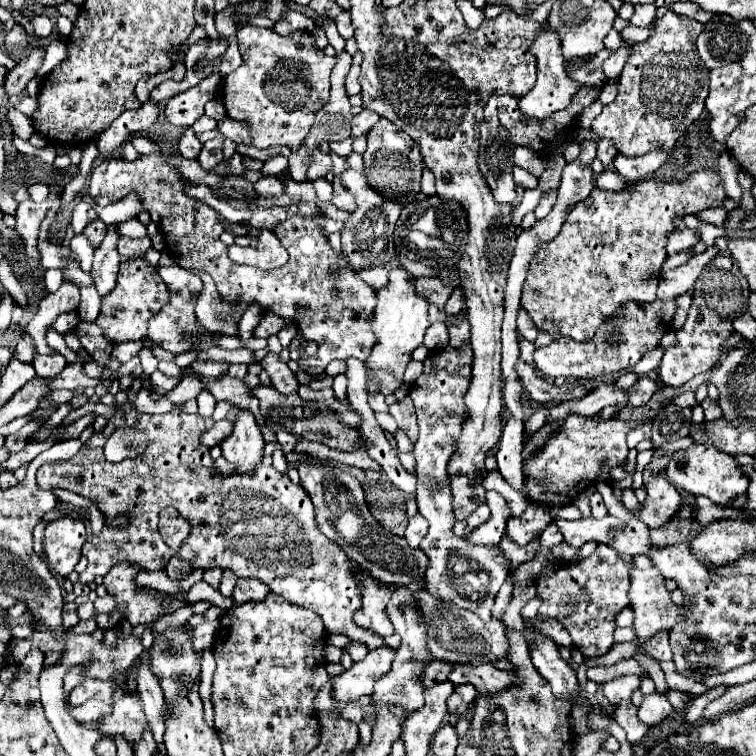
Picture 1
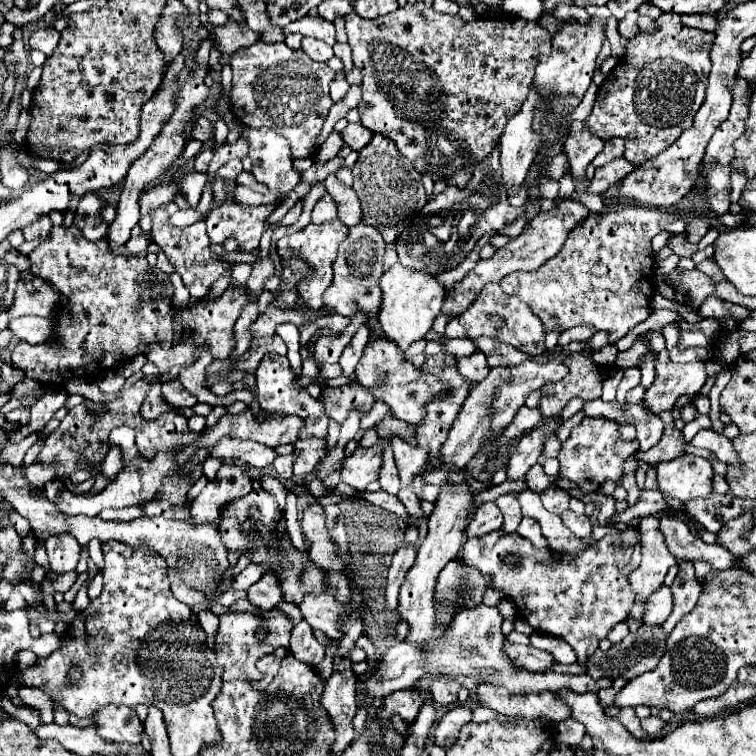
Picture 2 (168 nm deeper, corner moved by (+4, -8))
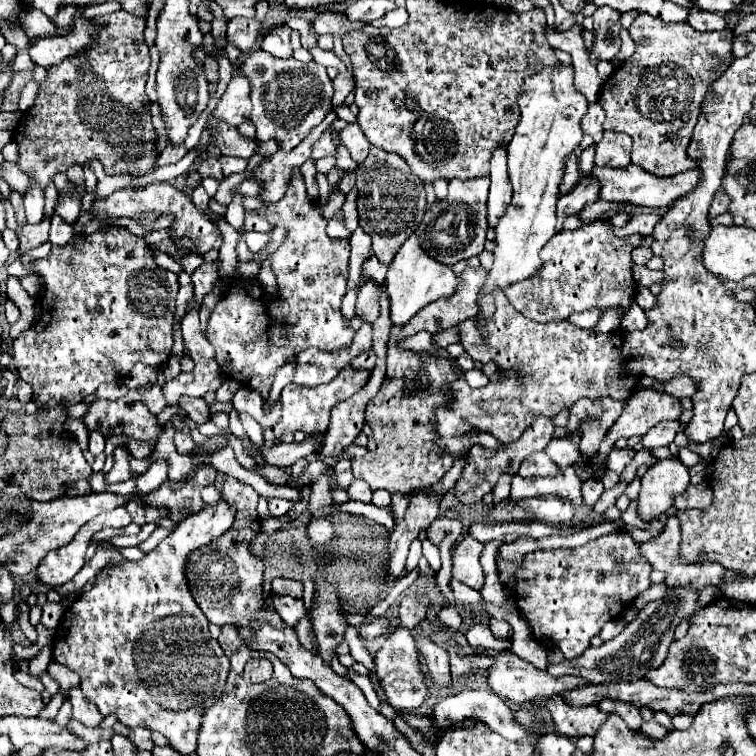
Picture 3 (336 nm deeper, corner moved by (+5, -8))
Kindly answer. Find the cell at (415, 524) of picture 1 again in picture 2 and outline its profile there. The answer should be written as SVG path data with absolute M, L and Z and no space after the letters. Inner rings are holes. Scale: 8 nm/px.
M402 546L392 556L392 564L388 570L388 582L386 582L386 604L390 610L396 610L396 596L398 596L400 584L408 568L414 564L414 558L416 558L416 546Z

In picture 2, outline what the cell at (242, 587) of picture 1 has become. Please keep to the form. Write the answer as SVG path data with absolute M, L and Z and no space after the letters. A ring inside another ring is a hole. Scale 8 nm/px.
M264 574L256 584L248 588L248 600L260 610L272 610L282 600L280 584L276 584L274 574Z

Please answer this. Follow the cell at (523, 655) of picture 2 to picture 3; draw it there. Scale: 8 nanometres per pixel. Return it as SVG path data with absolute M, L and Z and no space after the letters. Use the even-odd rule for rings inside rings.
M677 586L667 590L667 594L661 600L649 602L637 618L625 626L625 630L609 640L603 642L601 648L587 648L587 652L575 660L563 660L559 664L549 664L547 672L553 676L559 674L573 674L585 678L589 684L603 684L603 682L619 682L619 680L637 680L645 678L651 670L659 668L669 652L669 646L673 642L673 630L683 620L691 618L697 610L699 602L699 590L693 586Z

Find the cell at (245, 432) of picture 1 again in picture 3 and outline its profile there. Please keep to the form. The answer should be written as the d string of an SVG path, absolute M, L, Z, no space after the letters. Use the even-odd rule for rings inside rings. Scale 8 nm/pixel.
M223 500L217 506L205 506L179 522L179 526L141 560L107 566L97 576L91 592L81 594L63 614L53 638L53 660L81 676L83 694L97 704L103 716L115 714L119 722L129 728L143 726L157 730L183 754L195 752L201 716L207 706L211 706L211 698L217 698L223 692L227 680L227 656L219 648L219 642L211 638L209 620L191 596L187 584L187 556L223 536L231 528L233 516L235 510ZM181 616L193 622L179 622ZM173 618L177 618L177 622L173 622Z

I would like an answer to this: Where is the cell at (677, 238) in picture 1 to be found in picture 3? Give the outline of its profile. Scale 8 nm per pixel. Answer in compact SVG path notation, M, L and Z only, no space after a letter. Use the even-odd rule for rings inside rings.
M719 188L717 194L713 196L713 204L711 204L711 208L709 208L709 218L715 218L715 216L727 212L727 206L729 206L729 198L725 196L725 190Z

